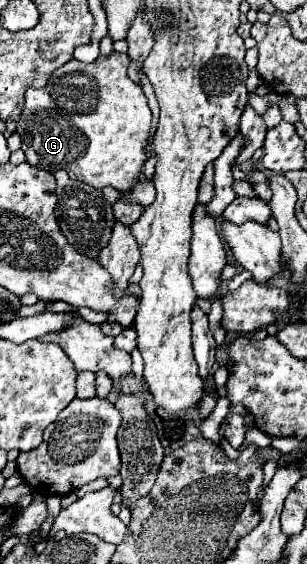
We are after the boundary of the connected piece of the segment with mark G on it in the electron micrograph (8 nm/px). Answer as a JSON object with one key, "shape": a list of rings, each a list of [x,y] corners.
{"shape":[[[116,51],[108,57],[100,55],[94,63],[80,63],[72,59],[50,75],[46,87],[26,91],[26,103],[20,119],[16,121],[16,133],[22,137],[20,149],[26,155],[26,163],[50,173],[66,169],[70,179],[88,183],[94,189],[110,185],[118,191],[128,191],[128,187],[138,181],[144,167],[144,145],[147,144],[152,122],[152,113],[142,87],[126,75],[128,65],[130,57]]]}

